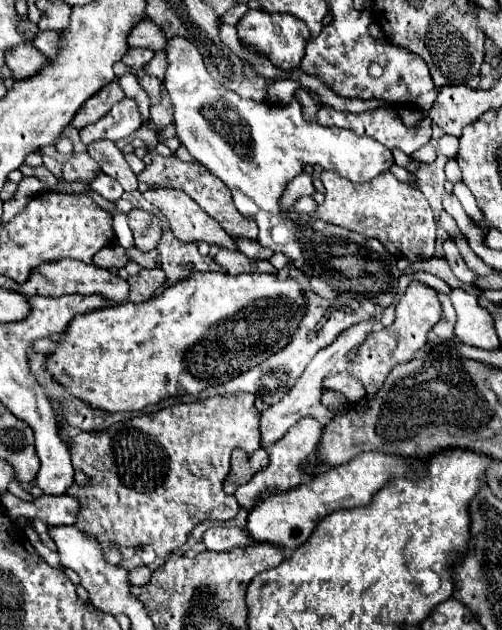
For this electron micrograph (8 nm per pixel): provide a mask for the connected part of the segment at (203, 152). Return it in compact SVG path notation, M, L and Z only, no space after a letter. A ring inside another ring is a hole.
M167 37L165 45L167 73L165 89L173 101L177 139L187 147L193 159L205 165L233 193L233 203L245 217L253 217L259 227L257 241L287 255L311 279L311 287L321 297L357 291L369 301L383 307L393 303L401 271L391 255L377 239L365 239L343 227L325 223L313 215L317 203L301 197L289 213L281 213L279 197L285 185L309 163L319 163L327 171L335 171L353 183L365 183L393 165L391 151L371 137L357 137L351 129L323 127L309 123L301 115L301 105L293 99L289 105L269 105L243 99L215 81L203 65L203 57L195 45L183 37ZM313 263L327 263L327 271L313 271Z

